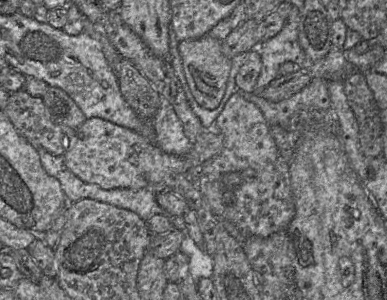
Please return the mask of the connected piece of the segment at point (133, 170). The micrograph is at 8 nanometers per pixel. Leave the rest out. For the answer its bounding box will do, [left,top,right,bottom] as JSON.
[63,117,223,191]

